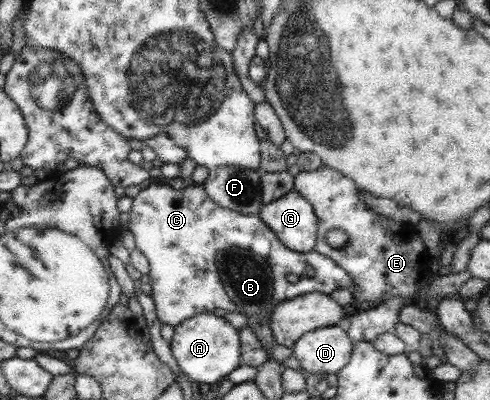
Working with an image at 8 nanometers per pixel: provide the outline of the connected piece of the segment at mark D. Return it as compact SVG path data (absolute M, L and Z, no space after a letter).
M329 326L305 333L290 349L303 374L336 375L348 364L351 347L345 331Z

